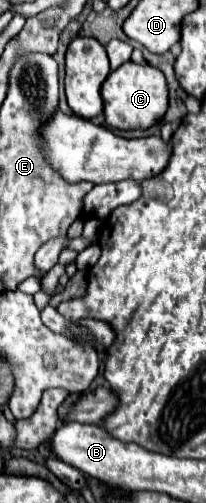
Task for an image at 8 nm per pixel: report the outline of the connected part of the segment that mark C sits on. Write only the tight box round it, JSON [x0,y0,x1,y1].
[101,62,169,130]

